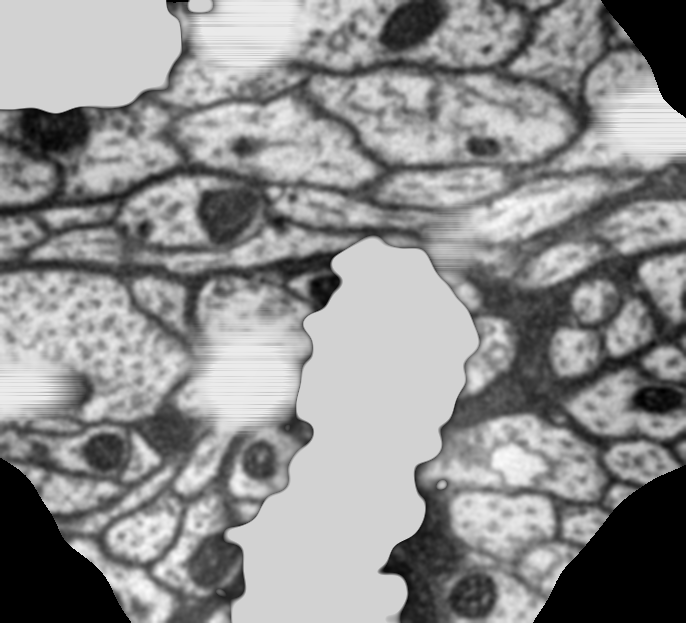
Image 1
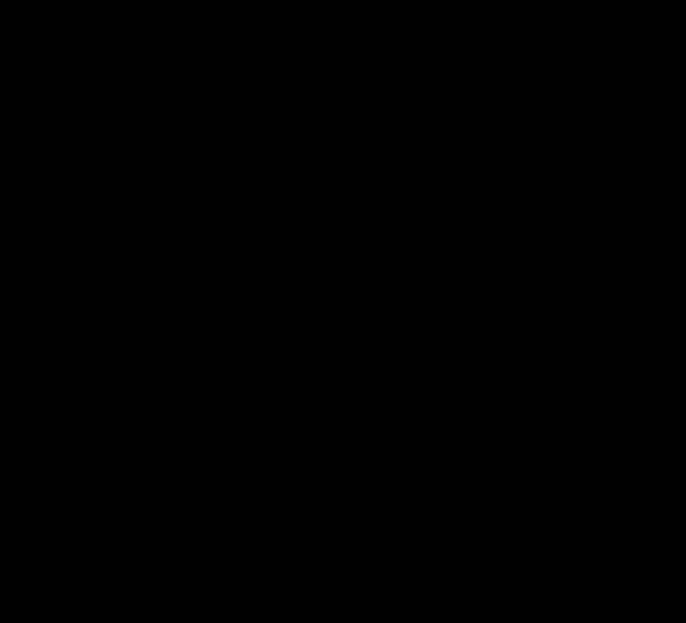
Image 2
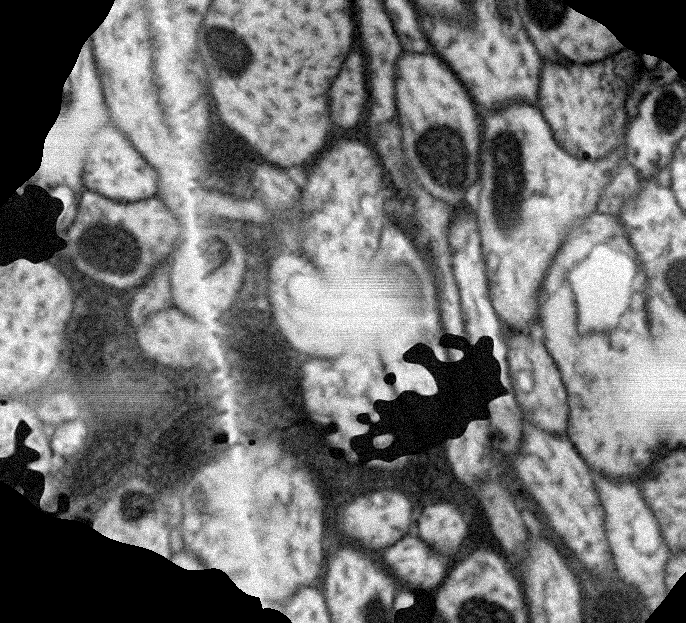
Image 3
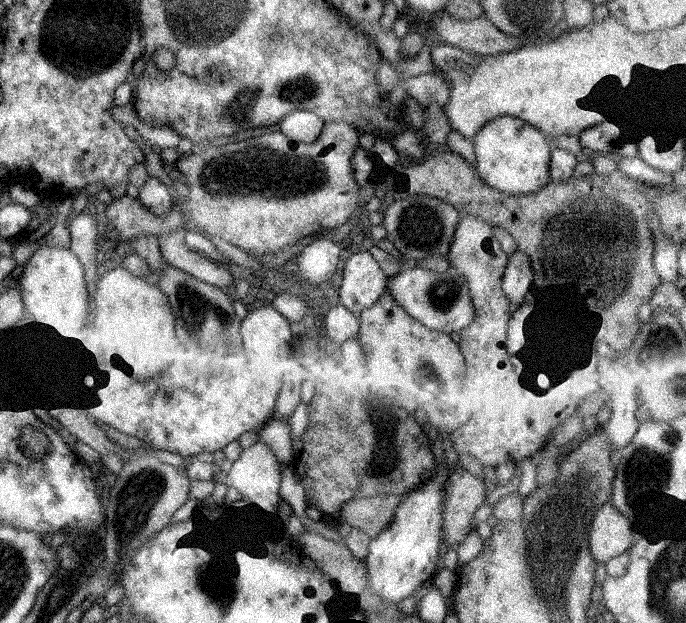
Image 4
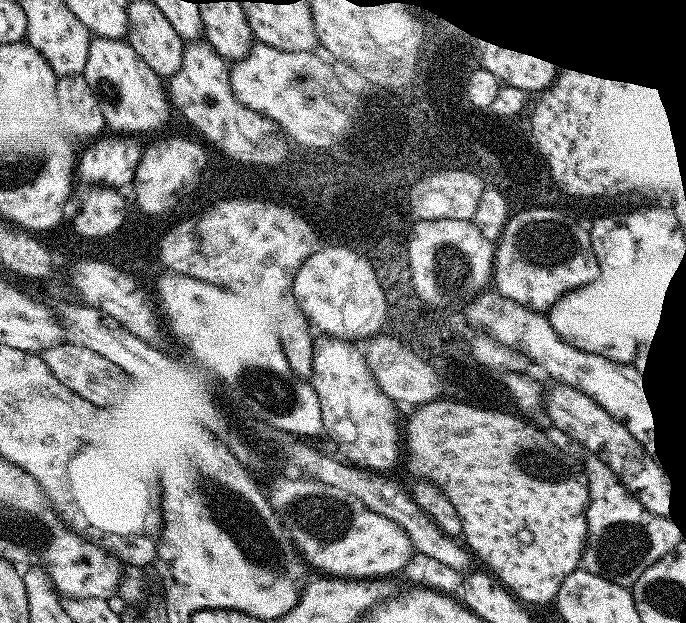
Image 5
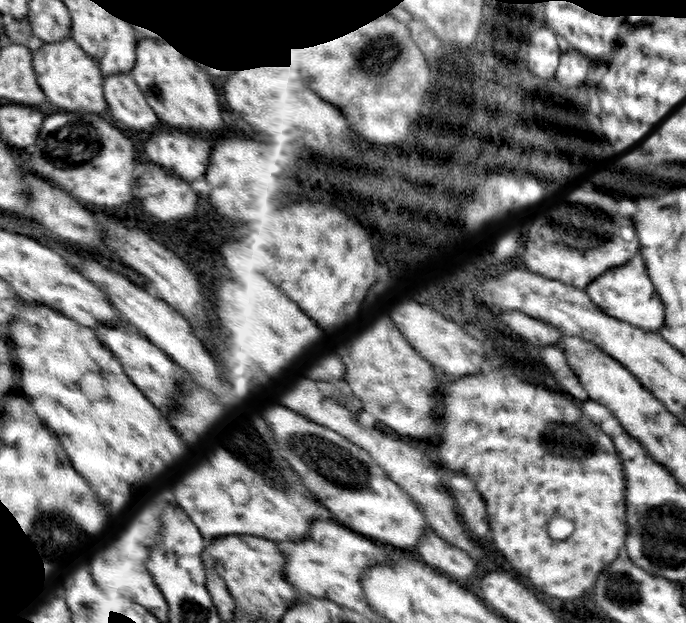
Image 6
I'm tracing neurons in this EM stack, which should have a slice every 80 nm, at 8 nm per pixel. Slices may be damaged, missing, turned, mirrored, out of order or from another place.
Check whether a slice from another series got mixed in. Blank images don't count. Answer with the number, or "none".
4

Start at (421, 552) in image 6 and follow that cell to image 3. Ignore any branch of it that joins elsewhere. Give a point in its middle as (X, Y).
(406, 23)

